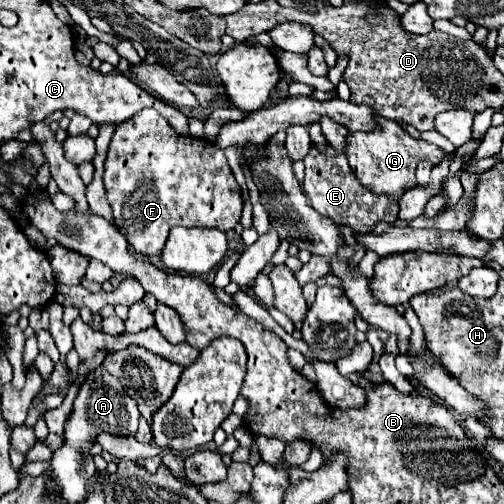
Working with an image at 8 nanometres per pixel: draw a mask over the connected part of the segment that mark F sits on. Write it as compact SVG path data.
M145 108L117 126L109 144L103 182L107 200L115 214L115 226L123 232L123 236L127 236L127 242L135 248L135 252L145 256L161 254L173 226L207 226L229 232L239 224L243 212L243 196L223 150L205 138L179 136L153 108Z

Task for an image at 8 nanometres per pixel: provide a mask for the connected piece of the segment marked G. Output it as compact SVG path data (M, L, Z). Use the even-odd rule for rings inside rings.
M379 118L379 126L373 132L355 132L347 138L347 158L351 168L355 168L359 182L373 192L391 196L395 202L399 202L407 190L417 186L415 168L421 160L429 158L433 164L439 164L445 156L449 156L449 160L455 158L455 154L447 154L435 144L411 138L397 122L385 118Z

